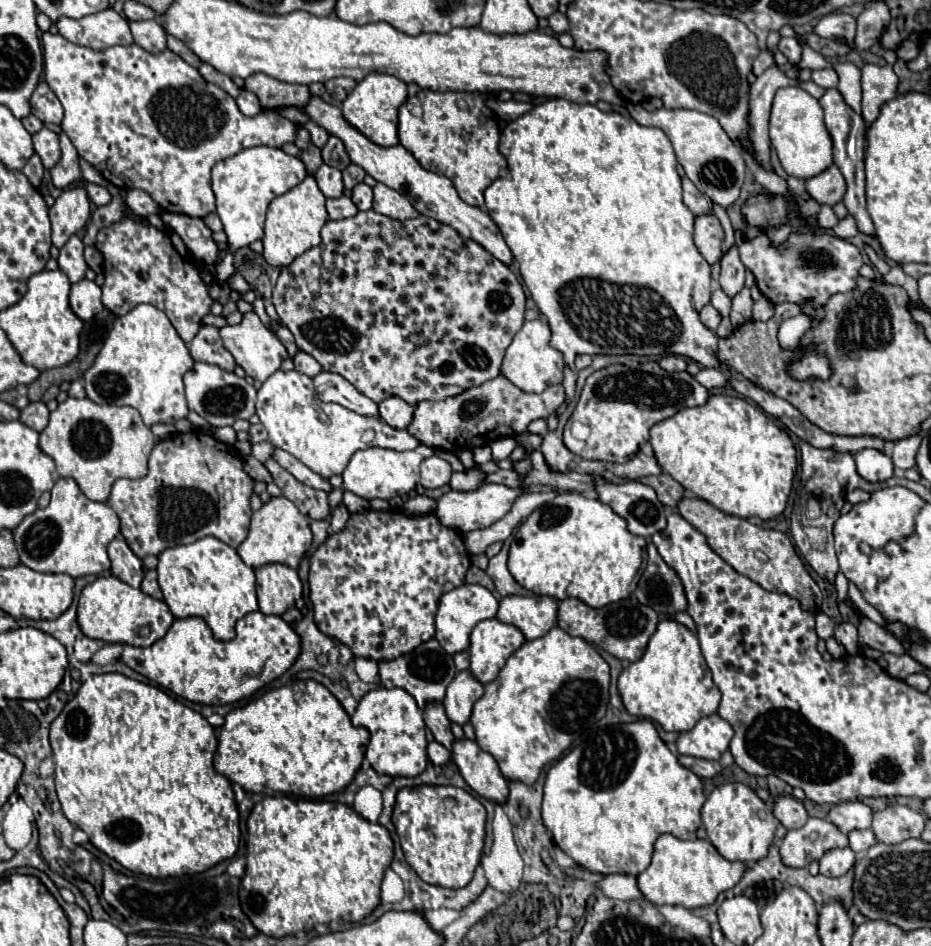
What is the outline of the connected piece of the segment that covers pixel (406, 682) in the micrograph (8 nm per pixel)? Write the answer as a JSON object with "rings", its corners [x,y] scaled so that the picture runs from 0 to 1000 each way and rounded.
{"rings":[[[461,675],[459,680],[450,682],[444,690],[437,690],[433,695],[426,695],[424,699],[409,699],[407,701],[407,716],[409,724],[420,728],[429,726],[435,728],[439,735],[446,737],[448,745],[456,749],[459,743],[474,743],[478,737],[478,728],[489,716],[491,707],[487,703],[487,695],[476,688],[476,684],[469,680],[469,675]]]}

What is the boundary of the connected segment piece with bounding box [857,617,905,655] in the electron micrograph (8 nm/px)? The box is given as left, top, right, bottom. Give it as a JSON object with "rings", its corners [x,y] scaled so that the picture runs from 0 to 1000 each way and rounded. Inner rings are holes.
{"rings":[[[931,652],[925,654],[921,665],[923,665],[923,680],[927,680],[927,682],[931,682],[936,686],[942,686],[946,690],[961,690],[961,692],[972,690],[968,680],[957,669],[948,667],[944,661],[933,656]]]}

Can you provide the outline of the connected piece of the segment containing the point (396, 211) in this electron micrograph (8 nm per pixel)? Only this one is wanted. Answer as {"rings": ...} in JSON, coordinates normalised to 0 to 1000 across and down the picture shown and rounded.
{"rings":[[[405,193],[401,198],[401,204],[403,204],[401,223],[416,227],[420,232],[426,232],[426,234],[450,229],[450,223],[444,219],[444,215],[437,208],[433,208],[431,204],[426,204],[424,200],[420,200],[411,193]]]}

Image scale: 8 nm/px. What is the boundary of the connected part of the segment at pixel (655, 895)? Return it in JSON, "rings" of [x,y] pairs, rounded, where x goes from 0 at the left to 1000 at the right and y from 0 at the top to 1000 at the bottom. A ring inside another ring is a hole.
{"rings":[[[714,881],[704,889],[701,910],[691,923],[686,923],[684,931],[689,944],[701,957],[729,957],[736,961],[751,961],[766,957],[772,944],[787,940],[800,921],[802,912],[781,910],[759,887],[731,889],[725,883]]]}

